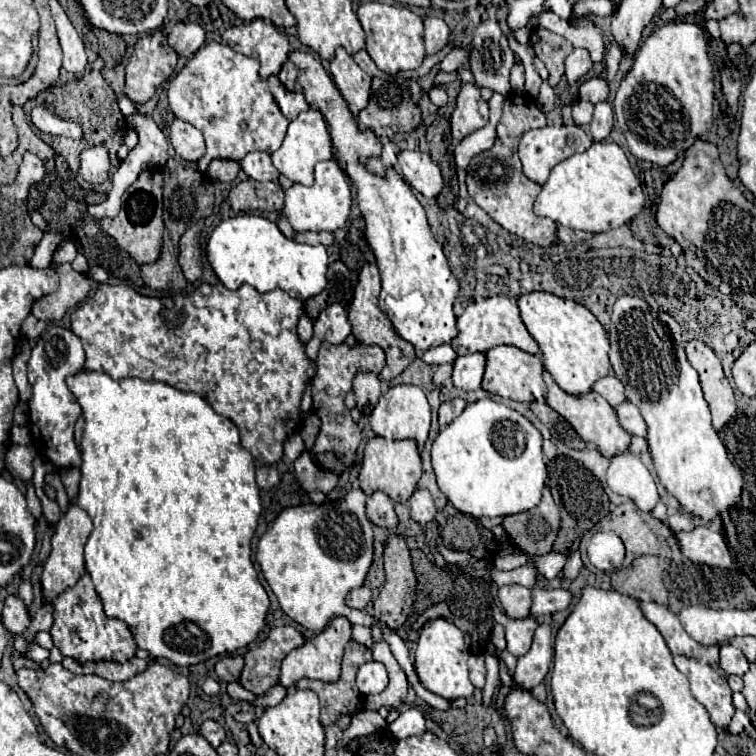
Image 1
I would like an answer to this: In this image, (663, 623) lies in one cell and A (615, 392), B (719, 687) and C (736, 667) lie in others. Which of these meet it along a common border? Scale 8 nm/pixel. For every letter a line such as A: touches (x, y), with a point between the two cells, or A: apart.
A: apart
B: touches (694, 659)
C: touches (719, 656)

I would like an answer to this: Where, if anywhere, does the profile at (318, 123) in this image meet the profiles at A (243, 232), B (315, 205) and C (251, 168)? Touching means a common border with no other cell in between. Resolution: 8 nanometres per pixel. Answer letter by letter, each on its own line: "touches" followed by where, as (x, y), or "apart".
A: apart
B: touches (313, 173)
C: touches (274, 165)

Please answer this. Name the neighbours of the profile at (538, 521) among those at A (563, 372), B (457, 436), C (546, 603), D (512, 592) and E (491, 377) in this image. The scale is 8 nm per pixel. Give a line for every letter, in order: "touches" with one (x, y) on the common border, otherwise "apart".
A: apart
B: touches (531, 507)
C: apart
D: apart
E: apart

